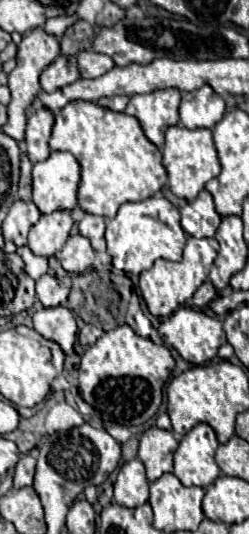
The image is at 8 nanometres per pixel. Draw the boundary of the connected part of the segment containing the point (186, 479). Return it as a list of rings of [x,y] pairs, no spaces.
[[[206,423],[196,425],[182,437],[174,453],[174,475],[182,485],[208,487],[216,481],[220,475],[220,467],[214,461],[218,445],[214,429]]]

